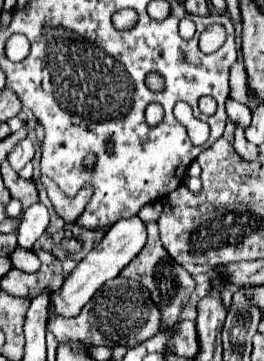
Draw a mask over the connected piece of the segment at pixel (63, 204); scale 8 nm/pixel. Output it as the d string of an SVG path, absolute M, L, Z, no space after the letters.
M41 175L39 177L39 183L41 183L41 187L45 187L47 197L51 199L55 211L59 213L59 217L61 217L65 223L75 223L77 217L83 213L85 205L89 203L89 199L87 199L87 197L91 195L89 189L83 189L79 195L75 195L73 199L69 199L67 195L63 195L61 189L57 189L57 185L47 176Z

